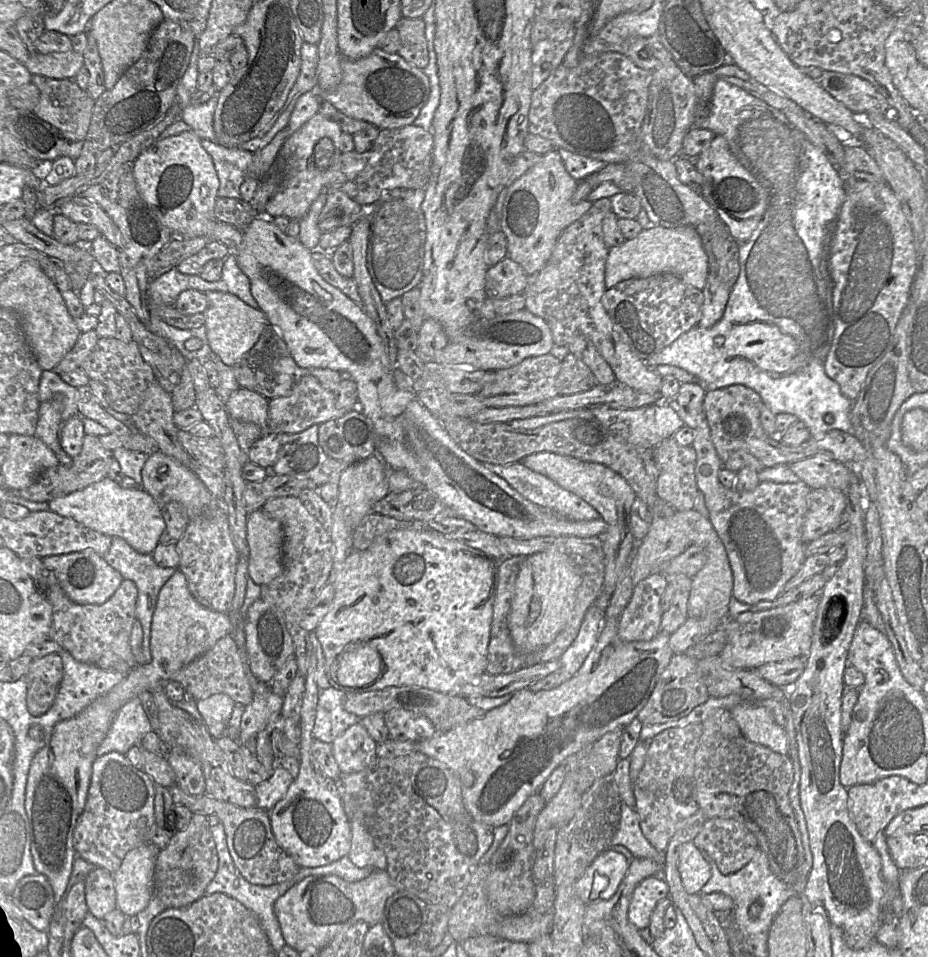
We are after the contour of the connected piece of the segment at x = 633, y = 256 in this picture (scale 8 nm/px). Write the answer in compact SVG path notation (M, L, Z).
M655 226L642 231L622 245L610 248L605 265L605 288L632 278L647 278L658 274L672 274L685 284L701 291L709 274L708 258L702 239L692 226L663 228Z

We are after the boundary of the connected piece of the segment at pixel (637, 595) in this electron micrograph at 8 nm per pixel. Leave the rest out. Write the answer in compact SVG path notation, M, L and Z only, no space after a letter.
M656 572L634 586L631 599L618 618L618 635L623 641L650 641L658 635L663 614L660 601L667 583L666 575Z

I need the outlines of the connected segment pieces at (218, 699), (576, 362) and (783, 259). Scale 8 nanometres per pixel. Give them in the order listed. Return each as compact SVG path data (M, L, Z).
M223 693L197 700L202 722L212 737L218 738L224 734L235 704L232 698Z
M569 353L561 361L560 373L556 378L558 395L585 392L597 385L597 379L591 369L574 354Z
M719 78L716 80L711 98L710 113L704 120L699 120L698 122L699 123L696 123L694 127L708 129L714 134L721 135L726 139L729 149L736 160L766 189L768 204L762 219L750 238L746 242L739 244L740 271L736 282L731 288L722 318L711 328L701 328L697 325L693 326L689 331L680 335L671 344L647 358L644 362L649 368L654 368L658 365L672 365L682 368L695 376L698 379L697 383L699 383L705 391L725 388L736 384L751 388L761 397L763 404L775 416L782 413L796 416L797 419L803 422L808 428L811 439L822 439L826 433L832 430L840 430L853 434L853 427L850 420L852 401L841 393L839 385L826 375L824 369L824 361L831 348L835 332L832 312L832 281L829 275L828 258L839 211L845 197L844 181L823 152L813 145L783 113L726 80Z

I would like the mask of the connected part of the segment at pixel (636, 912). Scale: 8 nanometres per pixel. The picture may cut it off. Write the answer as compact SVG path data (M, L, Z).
M662 874L644 879L634 890L629 908L628 918L637 929L646 928L656 905L669 897L669 890Z

